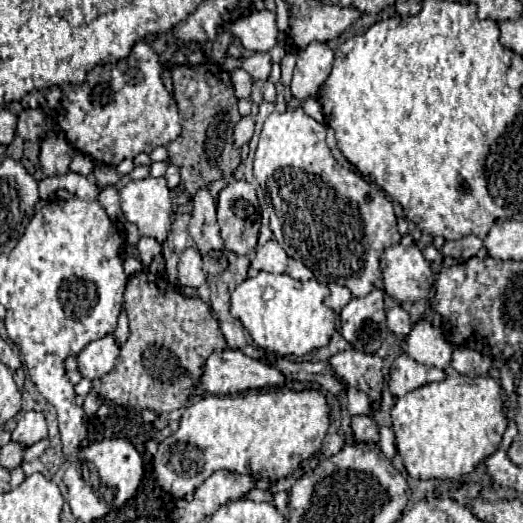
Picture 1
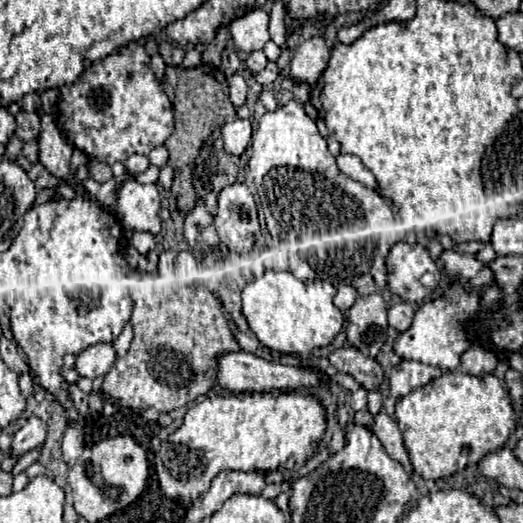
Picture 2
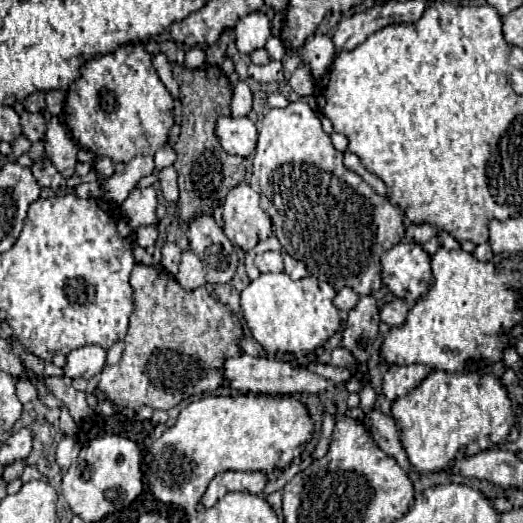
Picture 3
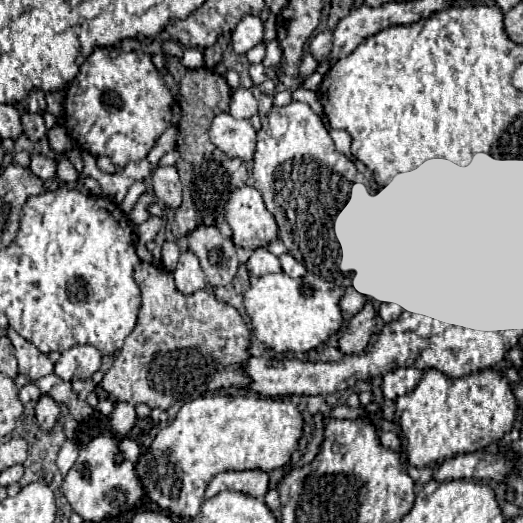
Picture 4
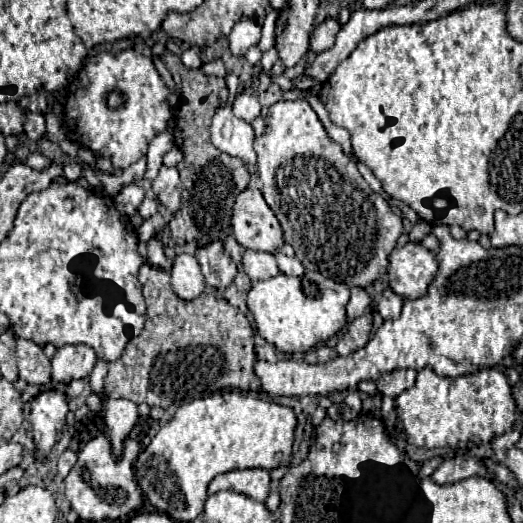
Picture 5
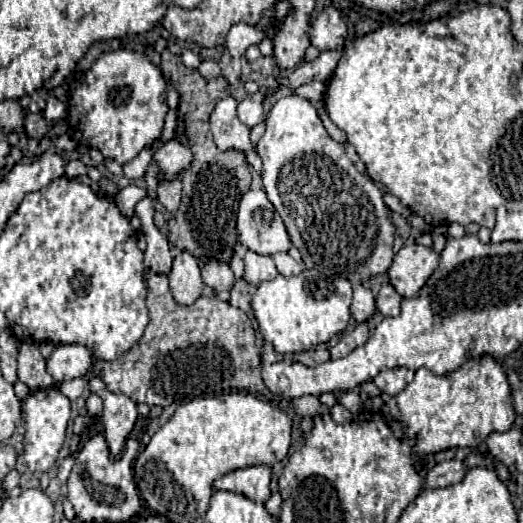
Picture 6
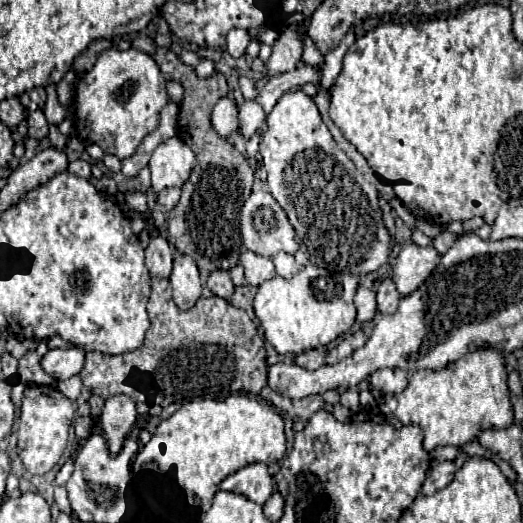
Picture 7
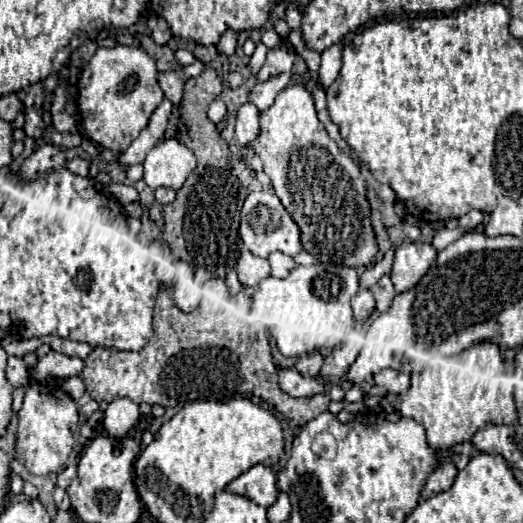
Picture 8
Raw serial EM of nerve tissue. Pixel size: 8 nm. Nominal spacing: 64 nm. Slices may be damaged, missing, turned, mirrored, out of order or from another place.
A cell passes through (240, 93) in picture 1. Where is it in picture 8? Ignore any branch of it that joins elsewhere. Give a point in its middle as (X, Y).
(247, 119)

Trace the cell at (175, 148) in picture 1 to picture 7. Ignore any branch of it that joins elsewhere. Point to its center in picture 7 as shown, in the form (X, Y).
(206, 225)

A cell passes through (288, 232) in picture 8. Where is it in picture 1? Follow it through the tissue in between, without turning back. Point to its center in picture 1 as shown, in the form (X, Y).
(239, 211)

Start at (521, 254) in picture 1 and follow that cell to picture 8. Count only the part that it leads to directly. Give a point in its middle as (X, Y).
(509, 218)

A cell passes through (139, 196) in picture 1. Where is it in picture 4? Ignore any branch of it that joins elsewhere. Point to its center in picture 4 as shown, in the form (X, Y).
(139, 215)

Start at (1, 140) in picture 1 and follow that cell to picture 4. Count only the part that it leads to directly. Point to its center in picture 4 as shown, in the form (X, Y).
(6, 119)

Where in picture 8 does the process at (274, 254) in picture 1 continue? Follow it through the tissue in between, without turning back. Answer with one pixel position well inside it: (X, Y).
(251, 270)

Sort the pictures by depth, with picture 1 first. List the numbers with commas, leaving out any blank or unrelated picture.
1, 2, 3, 4, 5, 6, 7, 8

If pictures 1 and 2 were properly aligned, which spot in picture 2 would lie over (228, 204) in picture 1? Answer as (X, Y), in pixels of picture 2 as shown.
(224, 204)

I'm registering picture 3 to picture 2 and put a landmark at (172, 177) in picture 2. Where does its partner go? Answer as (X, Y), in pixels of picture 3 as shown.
(176, 177)

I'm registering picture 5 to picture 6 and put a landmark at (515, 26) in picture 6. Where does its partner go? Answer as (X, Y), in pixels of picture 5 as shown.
(515, 26)

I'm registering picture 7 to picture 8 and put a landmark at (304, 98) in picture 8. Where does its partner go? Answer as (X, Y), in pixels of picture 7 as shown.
(308, 99)

